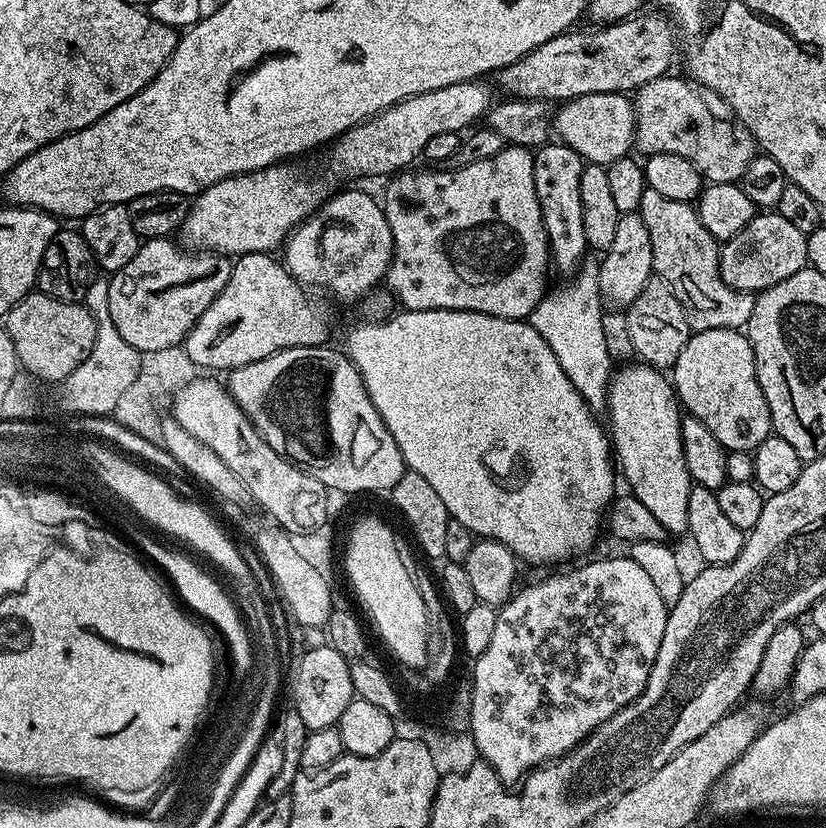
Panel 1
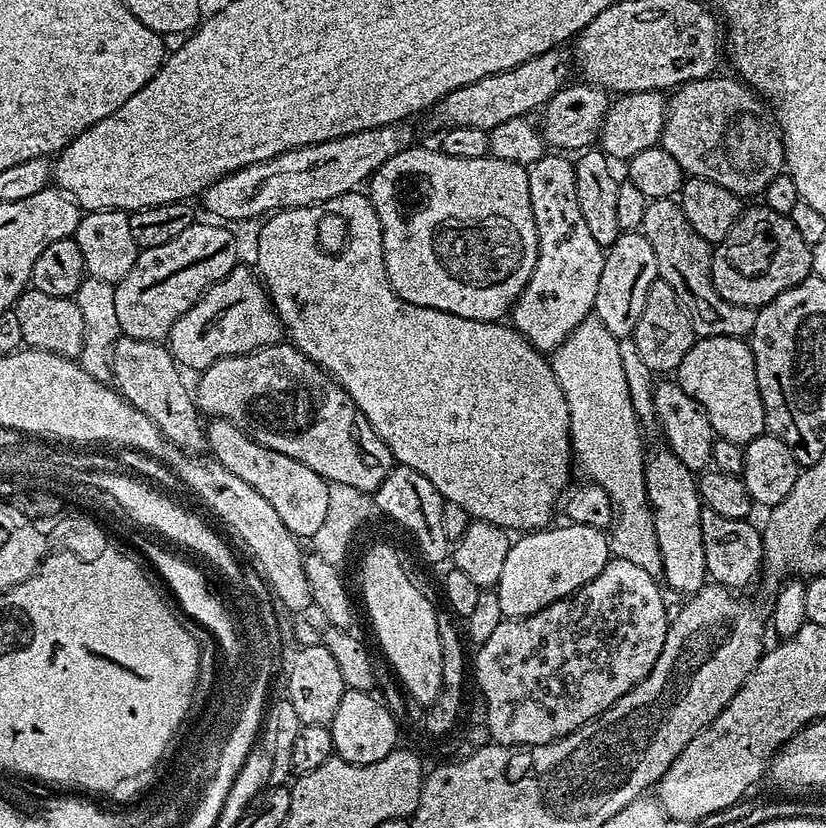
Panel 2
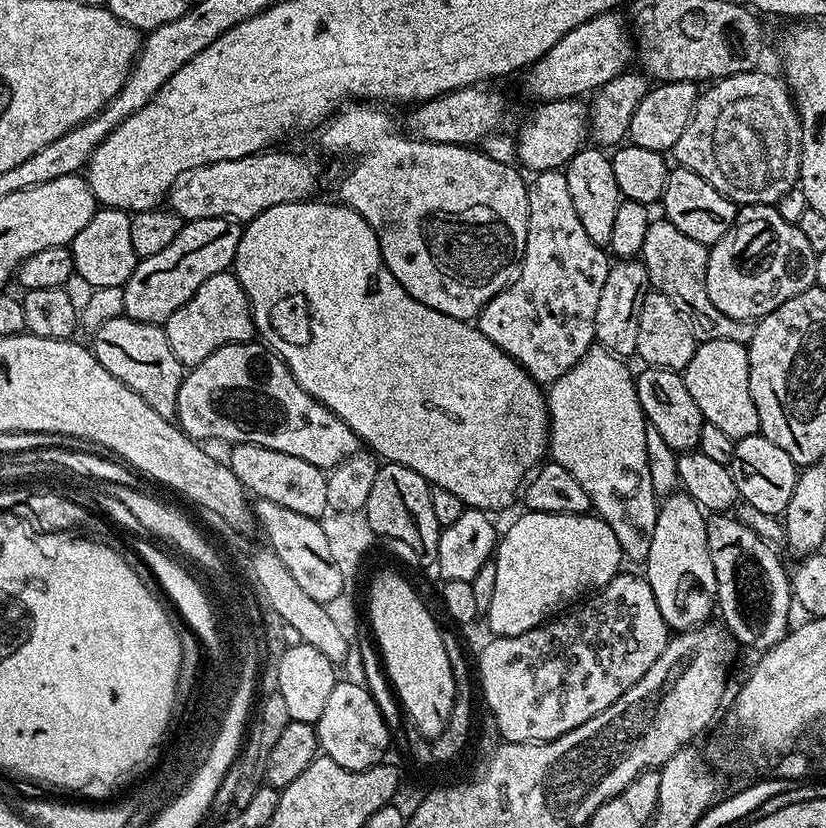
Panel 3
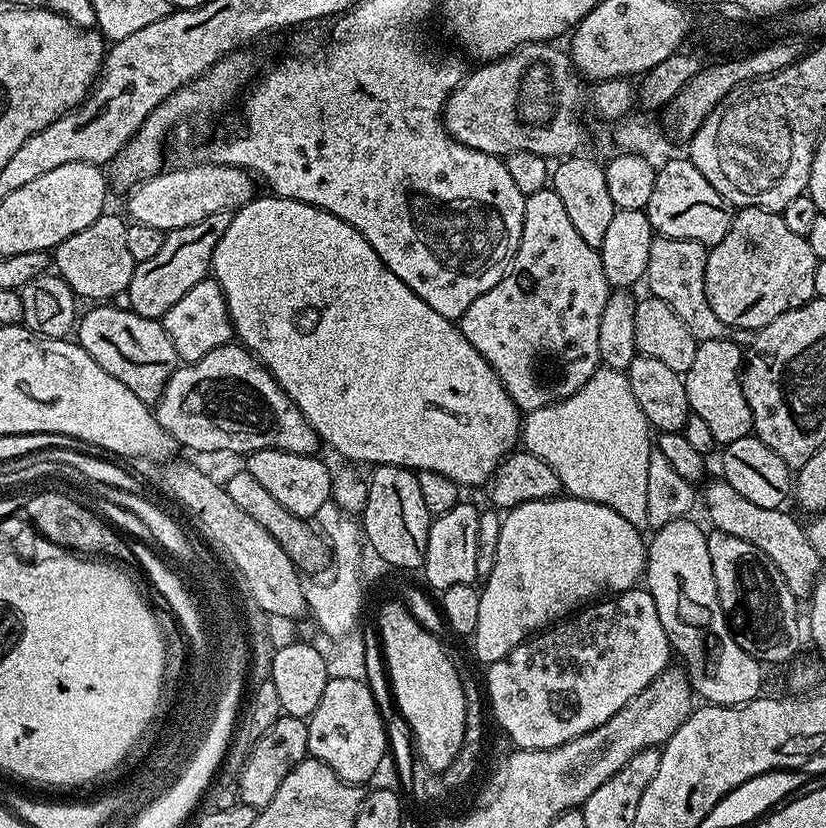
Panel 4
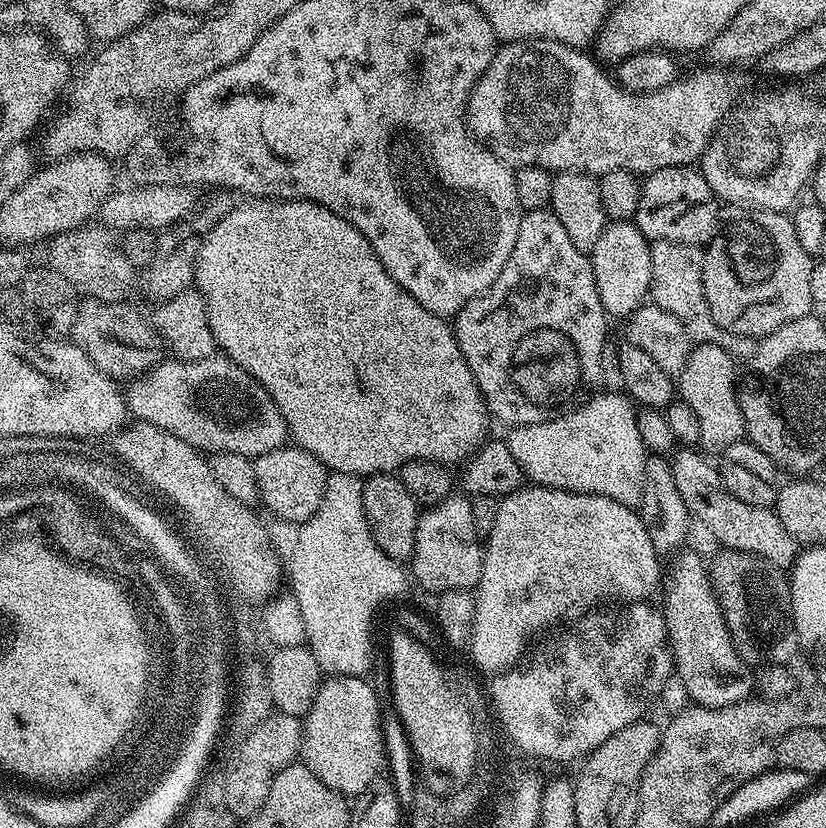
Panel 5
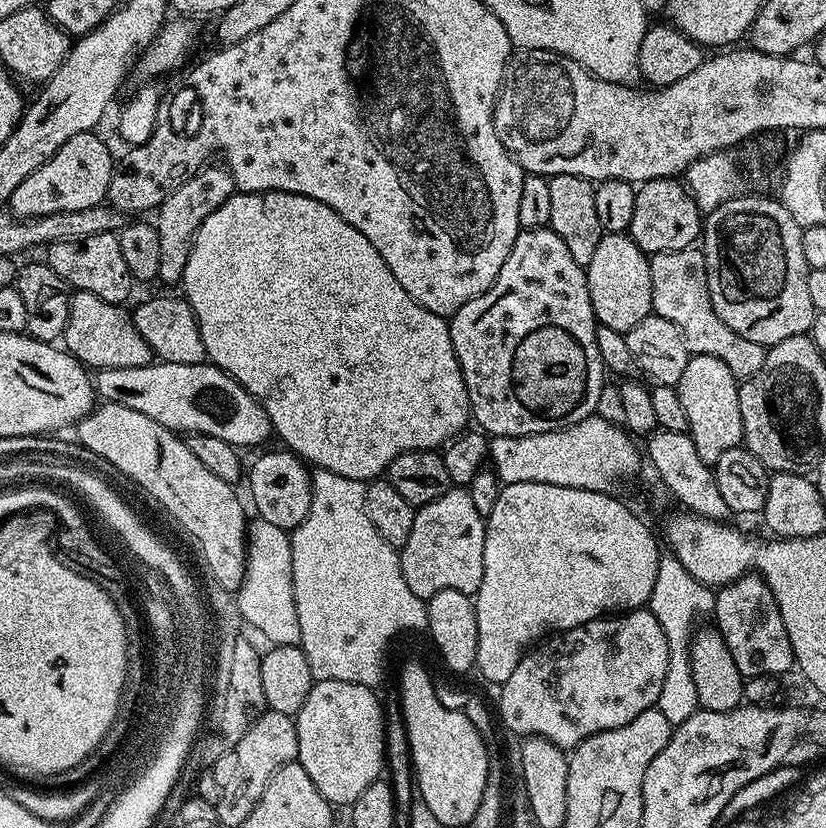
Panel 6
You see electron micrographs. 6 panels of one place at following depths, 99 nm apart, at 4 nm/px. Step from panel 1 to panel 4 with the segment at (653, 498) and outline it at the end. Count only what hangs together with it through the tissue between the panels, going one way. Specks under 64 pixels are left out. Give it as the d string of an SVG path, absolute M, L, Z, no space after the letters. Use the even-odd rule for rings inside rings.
M685 518L668 522L651 535L652 540L650 536L646 544L646 591L658 606L662 630L666 630L671 651L680 655L679 663L688 673L695 695L709 704L725 706L757 699L765 669L761 661L738 646L728 628L714 582L705 529L700 529L692 518Z

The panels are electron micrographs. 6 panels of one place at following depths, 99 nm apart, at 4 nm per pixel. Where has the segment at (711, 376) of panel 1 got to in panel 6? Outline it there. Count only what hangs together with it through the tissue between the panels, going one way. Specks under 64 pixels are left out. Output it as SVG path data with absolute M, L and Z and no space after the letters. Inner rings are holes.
M710 354L689 355L686 370L682 370L682 378L675 384L675 388L686 410L687 433L694 442L698 458L702 458L704 464L714 466L718 458L726 454L726 450L741 447L744 431L742 410L738 406L740 384L722 358L714 358Z

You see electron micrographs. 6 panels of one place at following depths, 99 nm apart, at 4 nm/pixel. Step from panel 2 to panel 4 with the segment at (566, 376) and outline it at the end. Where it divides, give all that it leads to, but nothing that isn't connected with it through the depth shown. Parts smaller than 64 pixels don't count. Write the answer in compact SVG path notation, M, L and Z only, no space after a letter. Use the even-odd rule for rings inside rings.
M603 366L597 368L578 391L570 394L570 398L527 413L522 420L520 440L523 451L534 454L534 458L542 458L542 462L558 474L560 487L567 495L610 506L610 510L622 514L630 526L641 530L648 528L646 469L654 447L654 436L646 414L642 414L642 406L638 406L634 394L630 394L630 382L625 373Z

